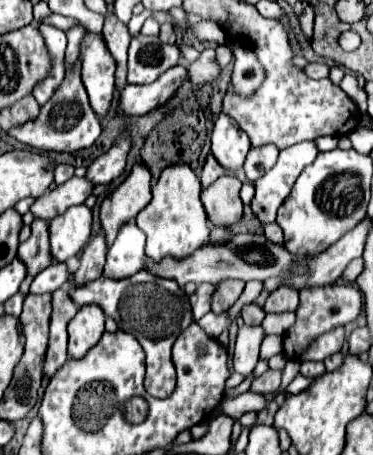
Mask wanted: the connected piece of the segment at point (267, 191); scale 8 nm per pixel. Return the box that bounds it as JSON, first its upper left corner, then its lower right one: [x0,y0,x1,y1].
[252,142,318,224]

